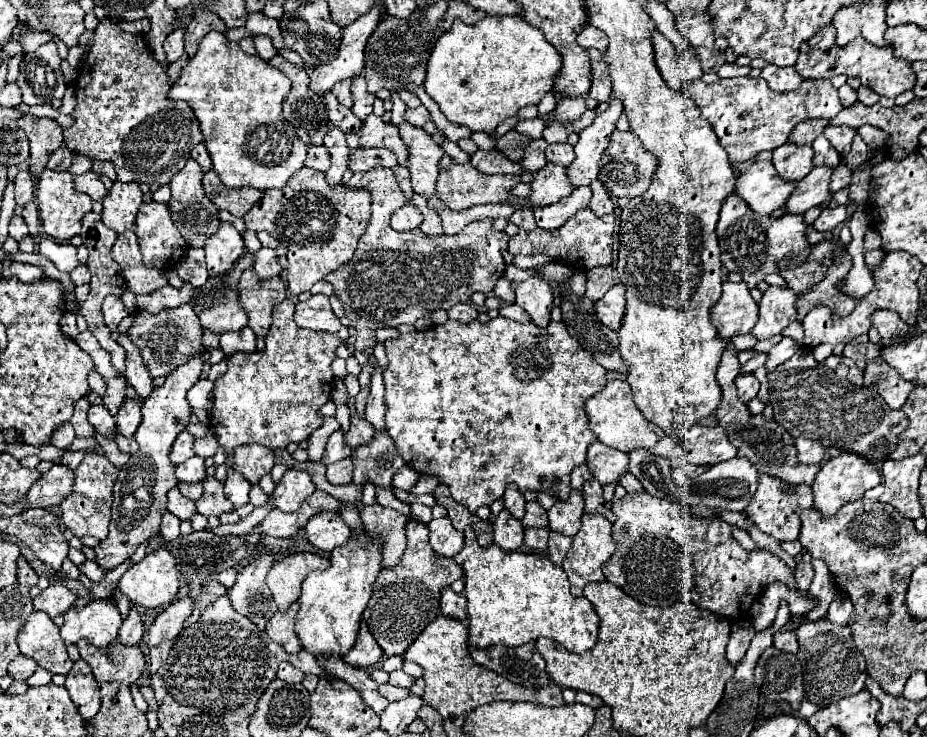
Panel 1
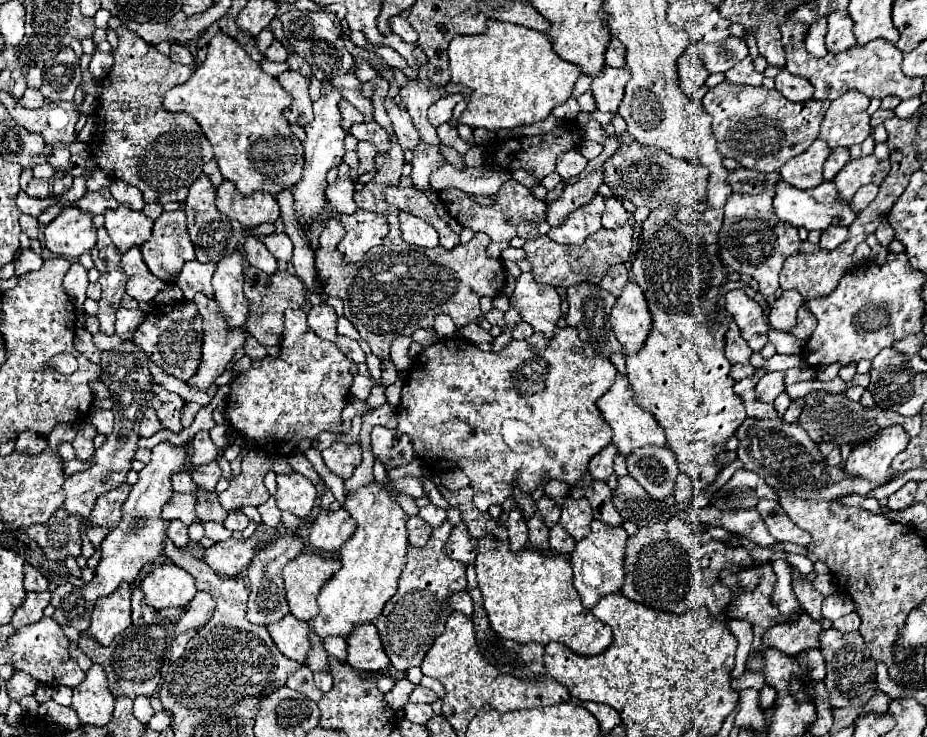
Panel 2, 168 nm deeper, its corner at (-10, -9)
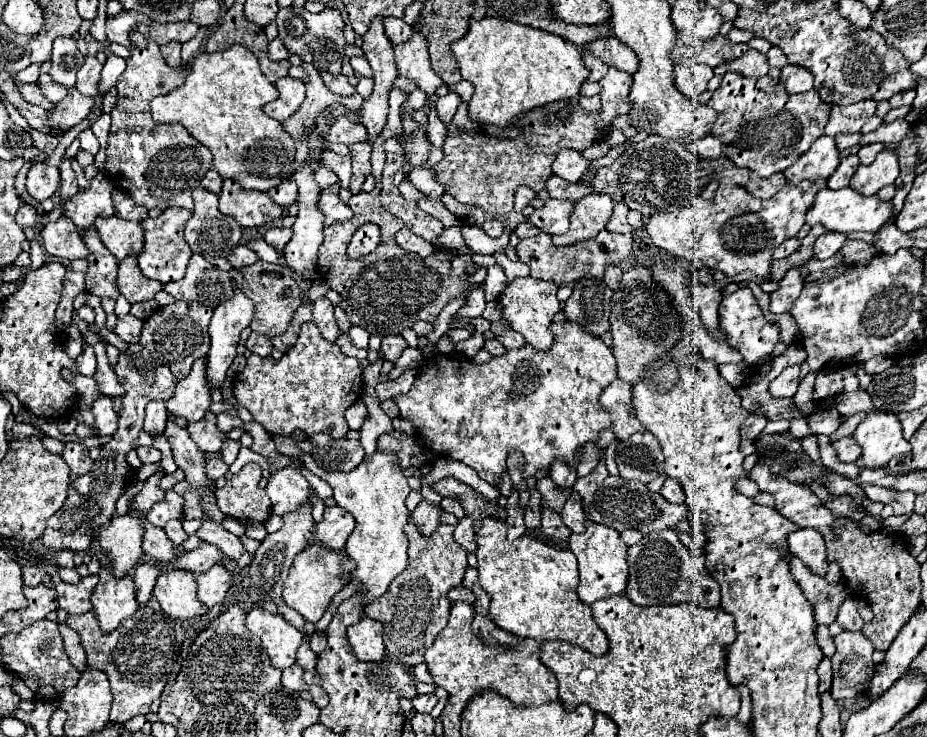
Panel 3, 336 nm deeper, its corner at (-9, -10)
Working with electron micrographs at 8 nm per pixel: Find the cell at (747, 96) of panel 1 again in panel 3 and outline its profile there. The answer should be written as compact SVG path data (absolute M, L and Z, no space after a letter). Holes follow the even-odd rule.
M733 70L723 76L719 90L713 92L709 104L717 112L711 136L723 144L723 154L739 168L749 168L761 178L789 168L811 144L823 136L831 106L825 104L815 90L803 94L787 94L783 84L771 76L747 78Z

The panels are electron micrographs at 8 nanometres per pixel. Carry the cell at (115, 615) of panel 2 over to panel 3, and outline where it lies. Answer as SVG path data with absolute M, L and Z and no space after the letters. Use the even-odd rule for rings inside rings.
M99 568L99 584L91 602L103 632L113 632L121 620L129 618L137 610L133 578L115 578L109 568Z

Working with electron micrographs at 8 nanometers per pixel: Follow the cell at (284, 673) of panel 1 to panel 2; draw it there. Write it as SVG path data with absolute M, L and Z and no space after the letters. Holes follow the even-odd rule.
M304 665L302 669L298 669L298 671L294 671L294 673L288 677L286 687L294 689L294 691L298 691L298 693L304 693L304 695L306 695L308 699L312 699L312 701L318 701L318 699L322 697L322 691L316 689L316 685L314 685L314 681L312 681L312 671L310 671L306 665Z

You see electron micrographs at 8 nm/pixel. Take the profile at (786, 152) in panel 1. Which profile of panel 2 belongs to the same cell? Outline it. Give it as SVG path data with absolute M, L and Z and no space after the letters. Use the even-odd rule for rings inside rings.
M816 139L812 147L804 151L804 155L796 155L796 159L790 159L788 163L784 163L784 167L780 169L782 179L800 189L810 189L820 185L824 181L822 165L828 153L830 153L830 147L824 141Z

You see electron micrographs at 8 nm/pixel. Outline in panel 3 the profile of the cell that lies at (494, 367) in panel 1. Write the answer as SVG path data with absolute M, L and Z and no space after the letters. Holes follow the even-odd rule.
M563 320L553 322L551 330L555 342L553 348L545 352L537 352L531 344L525 344L503 356L495 356L487 364L475 364L459 354L439 354L437 358L427 360L419 370L413 388L403 396L393 398L399 406L399 416L413 422L415 432L431 452L471 466L493 486L499 484L499 478L507 470L505 458L511 448L521 450L525 456L525 478L533 476L539 468L549 468L555 458L575 466L575 452L585 442L595 442L599 432L611 426L611 414L599 404L599 396L603 388L617 378L617 366L611 348L599 336L591 336L583 326Z

